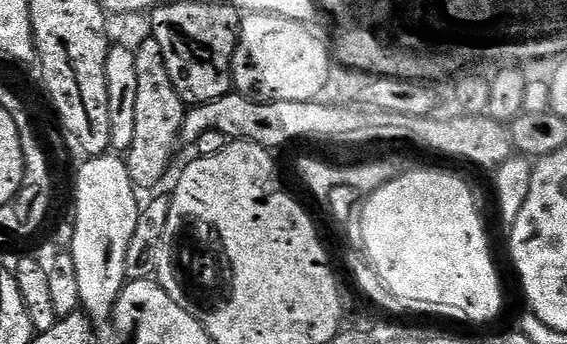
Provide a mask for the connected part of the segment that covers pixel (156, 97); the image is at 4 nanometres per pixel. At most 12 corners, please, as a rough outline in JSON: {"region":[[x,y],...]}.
{"region":[[151,36],[136,56],[135,187],[166,178],[187,103]]}

